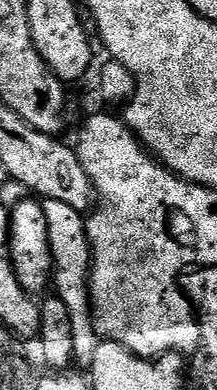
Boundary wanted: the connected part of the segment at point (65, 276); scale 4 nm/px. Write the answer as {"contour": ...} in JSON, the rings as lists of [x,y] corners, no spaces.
{"contour":[[[45,200],[42,205],[47,222],[48,244],[50,244],[52,265],[55,267],[53,272],[53,286],[57,288],[55,294],[65,304],[65,308],[68,309],[69,320],[72,321],[76,365],[81,368],[89,368],[93,358],[96,356],[96,350],[101,340],[98,330],[95,328],[94,315],[91,312],[91,245],[88,242],[86,217],[82,211],[70,207],[69,204],[65,204],[61,200]]]}

